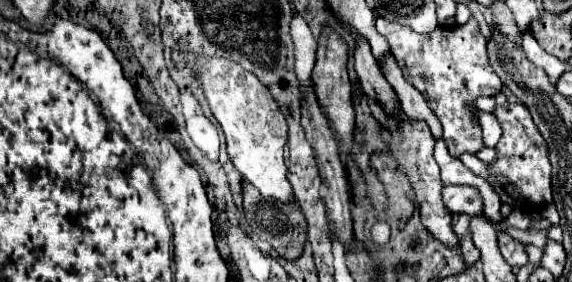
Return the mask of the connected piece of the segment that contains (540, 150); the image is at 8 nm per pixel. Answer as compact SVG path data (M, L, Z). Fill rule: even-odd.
M505 103L497 105L493 115L499 119L503 127L501 141L497 143L497 161L489 165L493 173L505 175L509 181L517 185L517 191L533 205L547 207L551 199L551 163L549 163L549 147L541 137L537 125L531 119L531 113L521 103Z

